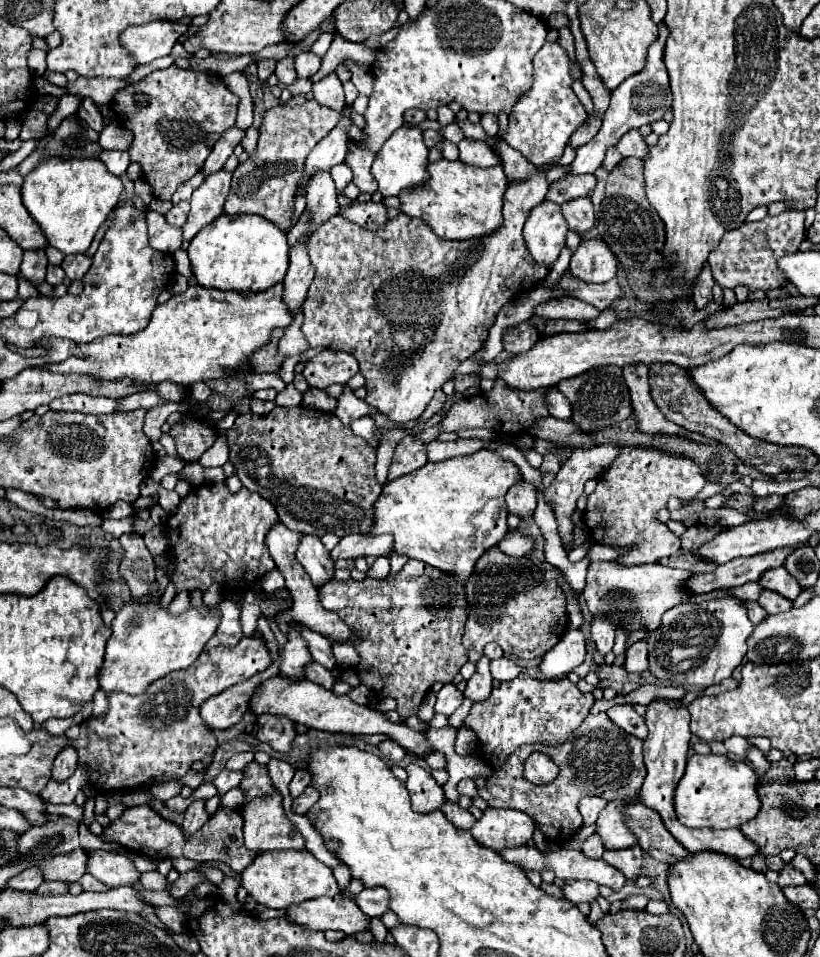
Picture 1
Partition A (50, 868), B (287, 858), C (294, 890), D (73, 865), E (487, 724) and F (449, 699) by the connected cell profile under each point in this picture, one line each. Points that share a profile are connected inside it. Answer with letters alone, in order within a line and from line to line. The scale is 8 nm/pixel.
A D
B C
E
F

